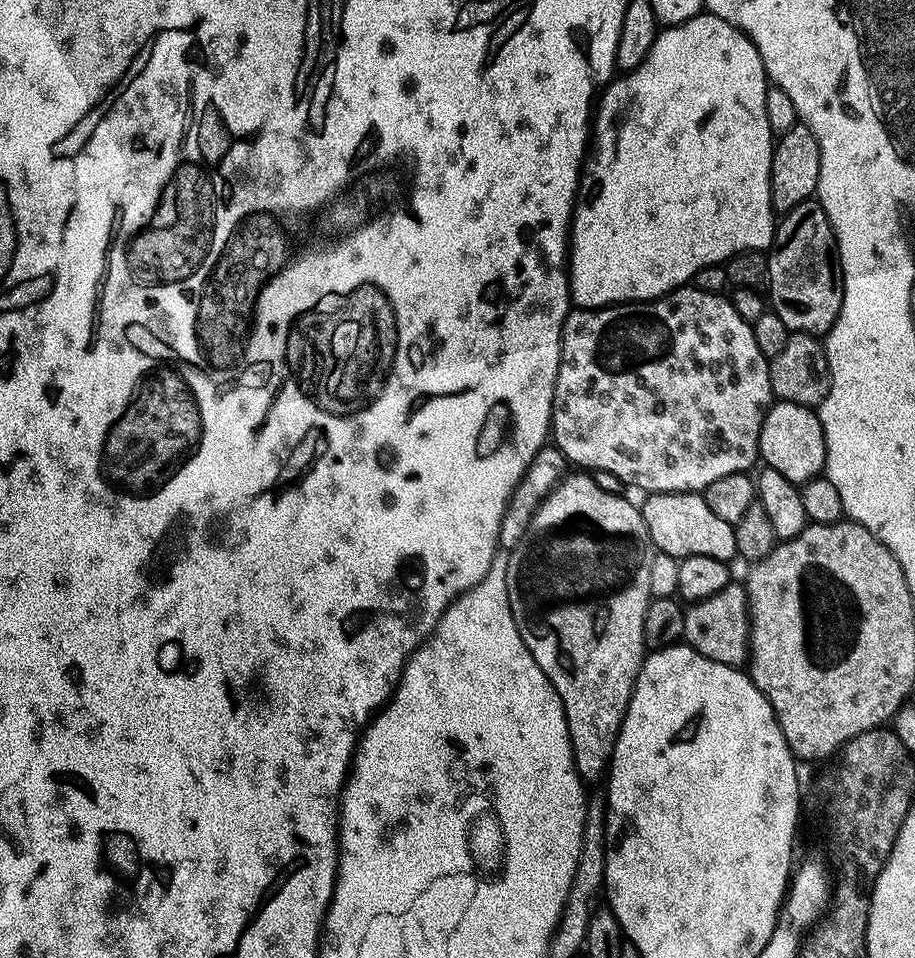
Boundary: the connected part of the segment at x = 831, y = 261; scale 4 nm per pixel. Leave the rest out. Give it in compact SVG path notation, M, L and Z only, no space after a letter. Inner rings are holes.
M816 198L794 206L794 210L783 213L781 220L784 221L776 224L775 236L782 240L782 262L776 262L776 278L768 280L766 289L771 311L776 312L778 318L782 318L789 333L794 333L796 316L796 324L802 326L802 332L808 332L817 338L823 337L832 329L832 323L838 318L844 305L844 278L840 275L836 235L832 223ZM782 284L784 290L788 288L788 296L782 290Z

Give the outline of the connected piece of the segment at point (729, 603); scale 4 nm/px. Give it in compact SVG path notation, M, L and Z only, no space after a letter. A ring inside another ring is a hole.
M743 583L727 584L718 590L718 594L689 603L684 609L684 617L686 630L683 643L690 645L695 652L731 668L740 668L749 663L748 639L752 624L748 621L748 590Z

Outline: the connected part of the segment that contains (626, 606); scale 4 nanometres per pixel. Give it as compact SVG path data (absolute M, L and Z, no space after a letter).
M572 474L565 475L564 479L561 480L555 488L553 488L551 494L549 494L549 496L541 502L536 513L534 513L534 515L530 518L530 522L526 526L526 534L522 534L522 542L518 542L518 546L514 546L508 552L508 597L510 598L510 610L512 611L512 617L518 626L518 634L522 634L522 642L526 642L526 650L530 650L530 654L534 654L534 662L538 662L538 666L542 666L542 674L546 674L546 678L550 678L550 682L554 686L554 690L558 690L558 698L562 698L562 706L564 707L564 713L566 714L566 726L568 727L568 733L570 734L570 746L572 747L572 753L574 754L574 766L578 770L581 780L591 782L591 780L598 779L599 776L601 779L601 777L607 773L608 766L612 762L614 746L618 742L620 727L624 721L624 715L628 709L628 703L632 697L632 691L636 685L636 679L640 677L640 668L644 664L646 649L644 647L644 639L642 638L642 622L646 618L648 602L653 599L652 591L650 590L650 562L654 562L657 551L655 546L652 545L650 534L646 530L646 522L644 521L643 511L641 511L637 505L635 508L635 506L627 500L627 495L602 490L602 486L598 486L598 482L591 475L580 475L584 476L572 476Z

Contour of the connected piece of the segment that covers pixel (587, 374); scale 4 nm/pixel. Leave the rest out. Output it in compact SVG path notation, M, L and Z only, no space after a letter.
M681 286L666 296L658 296L655 300L646 300L643 302L629 302L626 304L613 304L607 308L576 308L569 311L568 317L564 319L564 329L560 335L560 365L558 366L558 378L554 386L554 398L552 399L552 427L550 429L551 439L556 439L559 455L563 456L569 465L581 464L584 470L610 470L610 474L617 476L621 482L629 489L641 488L641 493L651 494L653 492L694 492L703 493L705 488L718 482L718 478L726 478L726 474L738 474L739 472L748 472L752 463L757 463L760 454L760 431L764 414L773 403L772 387L770 386L770 370L768 365L769 357L758 350L758 342L754 342L754 330L751 324L747 324L734 310L731 299L727 295L718 292L707 292L698 290L694 286Z

